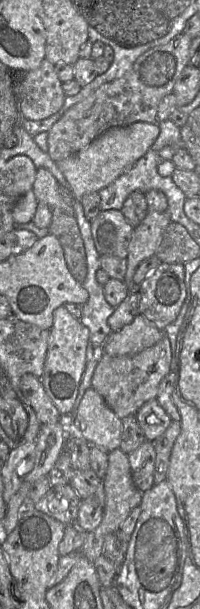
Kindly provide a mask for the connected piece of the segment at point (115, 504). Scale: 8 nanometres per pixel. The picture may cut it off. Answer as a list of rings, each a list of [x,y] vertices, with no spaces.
[[[120,448],[108,452],[108,469],[103,478],[103,486],[105,491],[103,519],[95,530],[87,534],[85,543],[81,548],[82,555],[93,563],[103,554],[105,537],[108,534],[118,532],[121,524],[134,508],[140,506],[142,500],[143,492],[138,490],[132,479],[128,454],[124,453]]]

